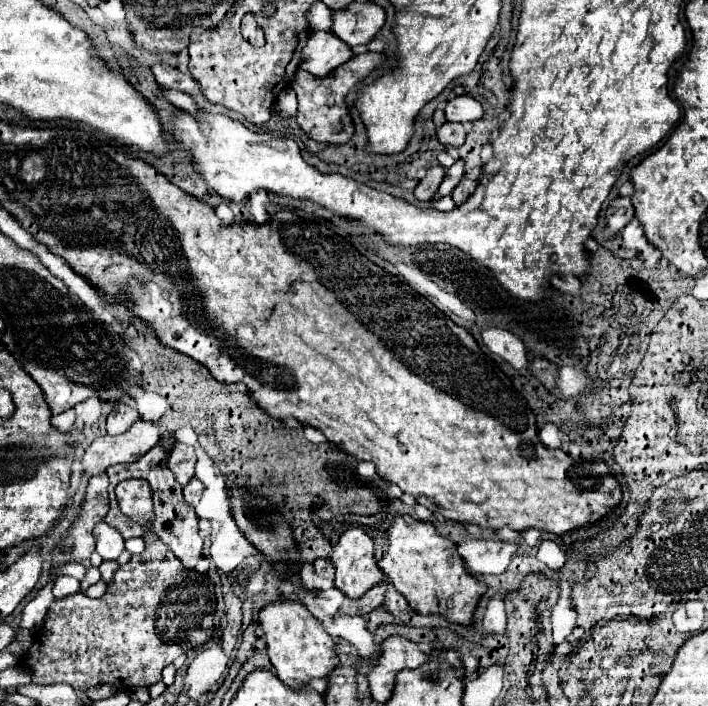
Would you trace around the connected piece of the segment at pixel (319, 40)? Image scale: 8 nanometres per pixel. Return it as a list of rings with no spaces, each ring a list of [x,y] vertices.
[[[313,31],[307,47],[303,49],[303,59],[299,69],[305,69],[317,77],[325,77],[329,71],[337,69],[341,63],[349,61],[353,51],[331,31]]]

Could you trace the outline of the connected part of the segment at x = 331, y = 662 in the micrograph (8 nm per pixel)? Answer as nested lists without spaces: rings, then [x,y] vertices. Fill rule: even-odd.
[[[281,599],[265,605],[259,611],[259,625],[265,631],[269,659],[277,677],[291,689],[301,689],[311,677],[327,677],[337,667],[337,653],[333,637],[327,635],[321,623],[299,601]]]

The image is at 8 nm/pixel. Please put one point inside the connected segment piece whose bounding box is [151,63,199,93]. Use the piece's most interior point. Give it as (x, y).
(169, 77)

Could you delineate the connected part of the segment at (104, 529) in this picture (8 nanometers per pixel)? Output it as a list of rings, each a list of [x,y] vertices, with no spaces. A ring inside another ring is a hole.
[[[105,521],[97,523],[93,529],[93,537],[97,543],[97,553],[103,559],[117,559],[123,553],[123,537],[119,535],[117,529],[113,529],[111,525],[107,525]]]

